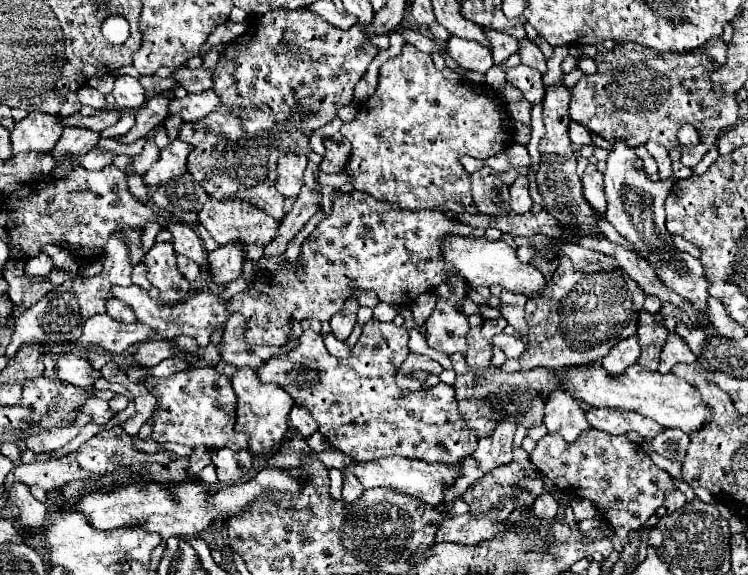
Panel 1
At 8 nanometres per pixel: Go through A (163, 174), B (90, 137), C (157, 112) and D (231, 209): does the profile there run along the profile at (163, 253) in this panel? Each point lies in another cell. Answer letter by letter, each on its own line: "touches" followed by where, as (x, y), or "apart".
A: apart
B: apart
C: apart
D: apart

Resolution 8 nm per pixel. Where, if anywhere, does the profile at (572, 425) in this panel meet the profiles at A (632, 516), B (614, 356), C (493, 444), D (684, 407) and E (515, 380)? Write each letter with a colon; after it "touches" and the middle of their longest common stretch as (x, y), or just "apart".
A: touches (566, 440)
B: apart
C: apart
D: touches (568, 393)
E: touches (545, 404)

